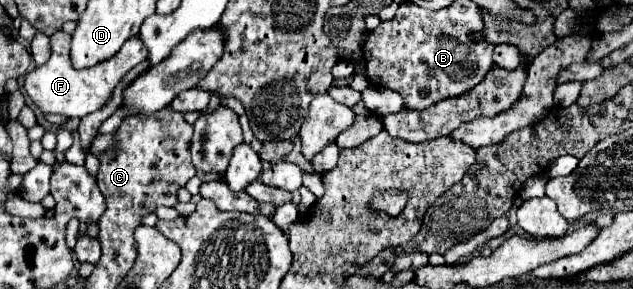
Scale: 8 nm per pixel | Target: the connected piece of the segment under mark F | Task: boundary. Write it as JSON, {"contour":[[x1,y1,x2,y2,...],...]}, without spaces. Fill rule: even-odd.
{"contour":[[57,30,55,34,49,36,49,40,51,40,51,58,43,66,29,72,25,78,25,92,35,102,35,106,39,106,45,114,83,118,83,116,99,110,107,102,107,98,109,98,111,90,117,86,117,82,133,66,137,66,139,62,143,62,147,58,145,44,141,42,139,36,135,36,133,40,127,40,125,46,113,58,99,62,97,66,77,70,71,62,71,34]]}

